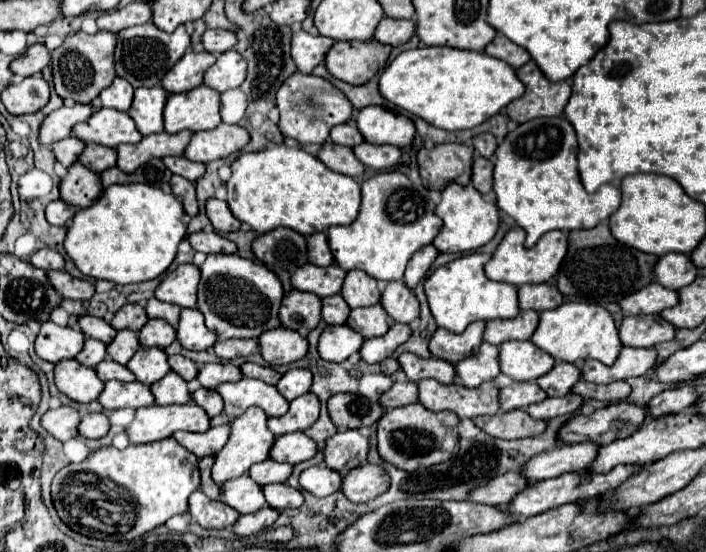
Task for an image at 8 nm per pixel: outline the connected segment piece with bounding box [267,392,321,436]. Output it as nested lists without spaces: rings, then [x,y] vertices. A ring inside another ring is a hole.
[[[309,392],[309,394],[303,394],[303,396],[295,398],[285,416],[269,418],[267,426],[277,436],[299,432],[299,430],[307,430],[319,418],[319,410],[321,410],[319,398],[313,392]]]

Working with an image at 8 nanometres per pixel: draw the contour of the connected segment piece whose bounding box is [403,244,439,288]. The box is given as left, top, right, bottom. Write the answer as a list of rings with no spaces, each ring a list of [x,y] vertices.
[[[427,244],[421,250],[417,250],[413,254],[413,260],[407,264],[407,270],[405,270],[405,276],[403,276],[405,284],[409,288],[415,288],[423,280],[423,276],[427,274],[427,270],[431,268],[431,264],[437,256],[439,256],[439,250],[433,244]]]

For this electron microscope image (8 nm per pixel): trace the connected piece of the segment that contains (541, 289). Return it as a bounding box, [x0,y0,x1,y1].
[519,284,563,312]

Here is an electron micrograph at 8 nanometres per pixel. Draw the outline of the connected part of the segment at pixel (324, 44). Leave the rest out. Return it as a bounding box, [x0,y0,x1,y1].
[291,30,335,74]

